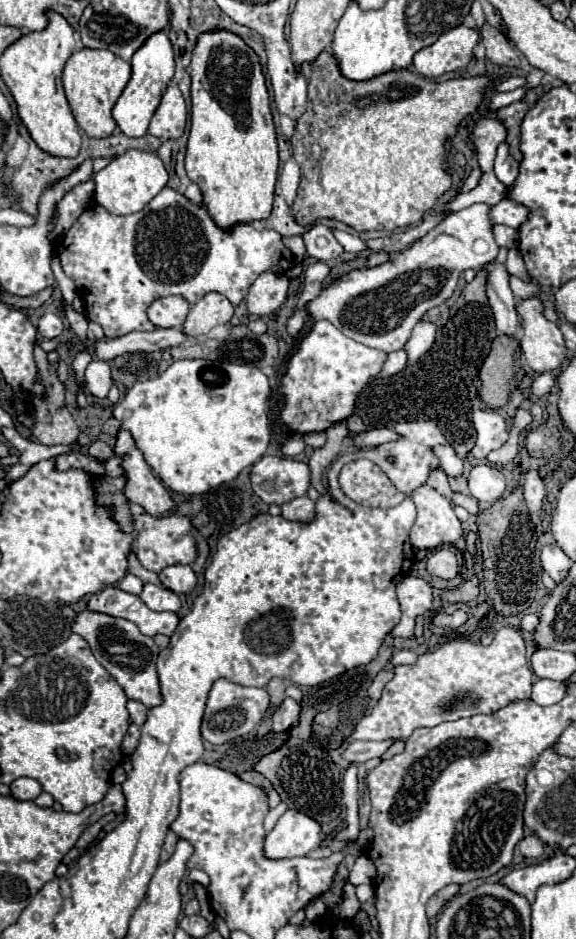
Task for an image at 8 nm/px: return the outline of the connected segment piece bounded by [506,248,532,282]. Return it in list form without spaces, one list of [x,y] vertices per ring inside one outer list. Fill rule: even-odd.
[[[516,248],[508,250],[508,260],[506,260],[506,270],[508,270],[510,274],[518,276],[518,278],[520,278],[520,280],[524,280],[524,282],[532,282],[530,274],[528,274],[528,270],[526,270],[526,266],[524,266],[524,260],[522,260],[522,256],[520,256],[520,252],[518,252]]]

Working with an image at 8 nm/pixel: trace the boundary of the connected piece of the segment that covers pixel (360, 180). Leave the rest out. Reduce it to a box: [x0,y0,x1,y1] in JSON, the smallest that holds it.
[290,50,490,232]

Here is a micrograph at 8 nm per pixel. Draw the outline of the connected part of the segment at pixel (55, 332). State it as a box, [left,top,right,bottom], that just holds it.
[38,314,64,338]

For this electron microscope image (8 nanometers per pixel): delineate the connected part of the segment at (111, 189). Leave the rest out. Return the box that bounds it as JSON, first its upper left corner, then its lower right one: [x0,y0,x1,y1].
[94,150,168,216]

